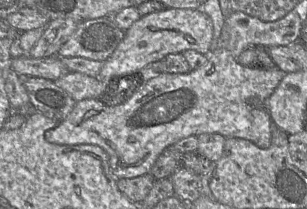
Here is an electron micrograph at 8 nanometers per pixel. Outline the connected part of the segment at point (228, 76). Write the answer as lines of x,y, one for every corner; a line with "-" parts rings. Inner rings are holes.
216,48
207,56
208,60
204,66
185,74
165,72
148,75
143,85
128,100
117,106
107,106
100,99
77,101
63,121
45,132
45,139
60,145
100,146
108,154
111,171
117,179
133,178
149,173
159,155
167,147
191,135
218,133
225,138
243,138
259,148
268,148
271,144
271,116
264,108
253,108
249,101
253,98
268,99
283,79
285,72
278,67
260,69
243,66
224,48

